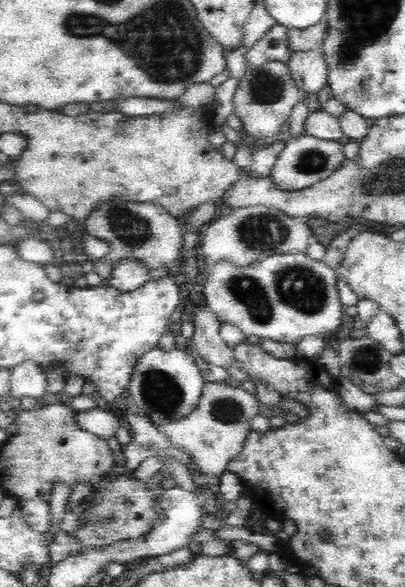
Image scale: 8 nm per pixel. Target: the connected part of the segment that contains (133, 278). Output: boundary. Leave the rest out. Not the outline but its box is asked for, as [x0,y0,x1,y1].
[108,258,150,293]

